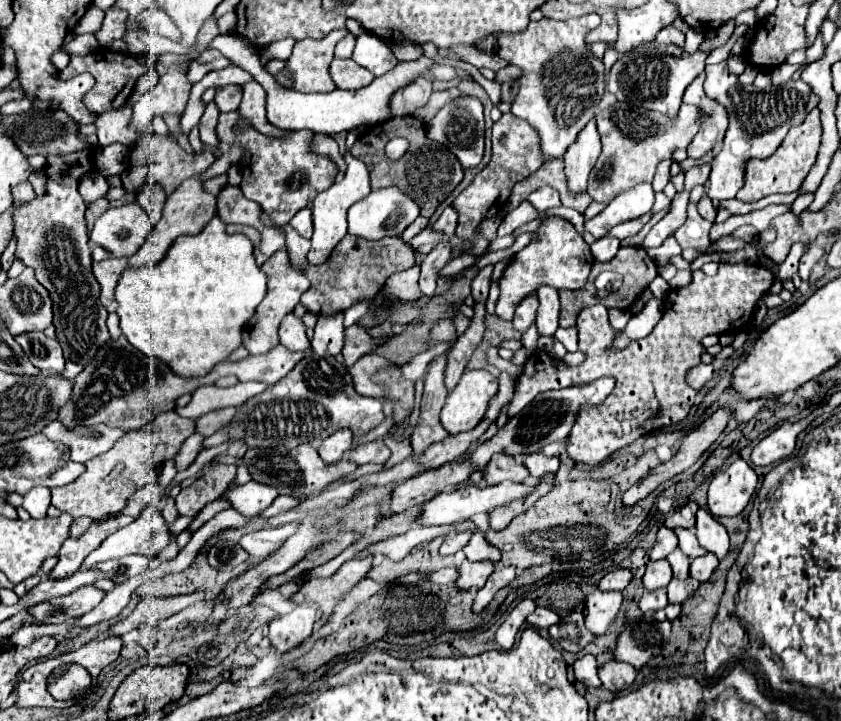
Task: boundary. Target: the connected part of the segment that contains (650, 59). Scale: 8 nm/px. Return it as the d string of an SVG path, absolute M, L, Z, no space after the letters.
M634 48L622 54L608 74L608 90L624 102L644 106L648 110L658 110L668 116L676 116L682 104L682 94L686 86L704 72L704 60L710 50L696 50L694 54L686 54L680 58L658 52L656 48Z

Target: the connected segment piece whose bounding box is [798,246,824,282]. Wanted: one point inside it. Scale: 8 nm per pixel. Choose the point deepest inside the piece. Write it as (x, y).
(814, 253)

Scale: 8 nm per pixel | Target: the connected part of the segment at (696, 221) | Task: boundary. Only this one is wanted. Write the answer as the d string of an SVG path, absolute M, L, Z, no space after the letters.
M690 204L688 206L688 220L684 222L684 226L680 226L676 232L674 232L674 238L678 240L678 244L682 248L706 248L708 242L710 242L710 228L712 228L712 222L704 220L698 210L696 210L696 204Z

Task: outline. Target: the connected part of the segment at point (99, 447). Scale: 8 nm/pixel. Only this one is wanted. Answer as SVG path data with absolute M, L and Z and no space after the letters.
M54 420L54 422L50 422L50 424L46 424L46 428L42 428L42 434L44 436L48 436L50 440L62 440L64 444L68 444L70 446L70 458L74 460L74 462L86 462L86 460L90 460L90 458L94 458L94 456L98 456L98 454L104 454L104 452L108 452L112 446L114 446L114 442L124 434L120 428L108 428L108 426L92 426L92 430L88 430L88 428L76 428L76 430L64 430L64 426L60 426L60 422L58 420Z

